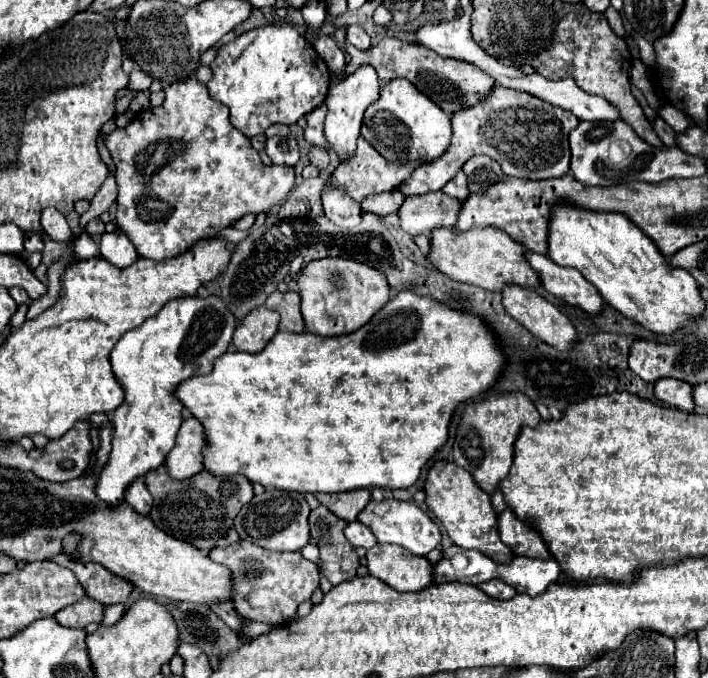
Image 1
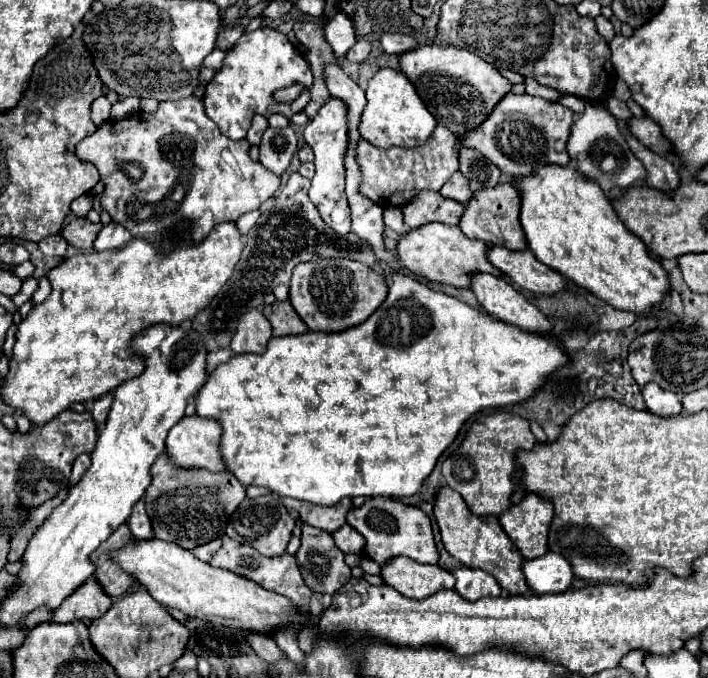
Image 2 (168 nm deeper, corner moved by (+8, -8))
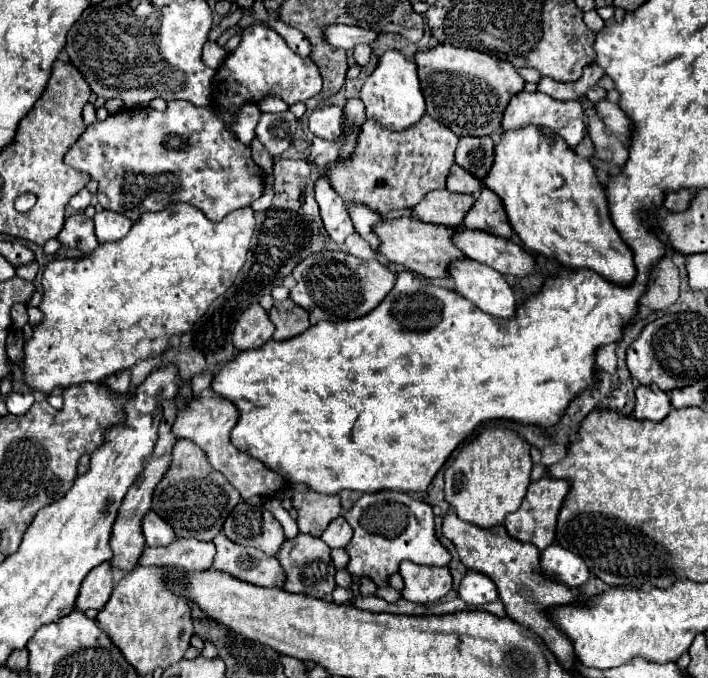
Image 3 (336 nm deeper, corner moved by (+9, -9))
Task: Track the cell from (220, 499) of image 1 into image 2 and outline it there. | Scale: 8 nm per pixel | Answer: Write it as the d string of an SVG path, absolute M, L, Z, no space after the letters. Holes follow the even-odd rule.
M159 455L159 459L151 467L151 487L145 495L147 515L153 525L153 533L157 539L177 543L183 549L195 549L197 545L209 543L219 537L219 527L223 535L223 527L227 527L227 519L245 499L243 485L227 473L211 473L203 469L183 471L171 467L167 455Z

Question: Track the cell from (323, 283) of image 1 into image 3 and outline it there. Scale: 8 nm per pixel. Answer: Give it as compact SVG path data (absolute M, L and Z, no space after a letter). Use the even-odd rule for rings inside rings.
M338 250L310 254L294 268L292 276L296 278L296 286L290 290L290 298L308 310L312 324L320 320L338 322L348 318L360 318L374 310L396 282L394 272L382 262L360 260L348 252Z

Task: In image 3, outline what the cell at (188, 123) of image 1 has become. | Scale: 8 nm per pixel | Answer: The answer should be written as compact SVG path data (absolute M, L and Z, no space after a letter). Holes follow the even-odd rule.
M184 100L168 102L166 112L156 112L152 108L124 108L110 114L104 122L94 122L70 146L64 162L76 170L88 172L94 180L98 180L98 202L102 208L122 212L132 222L136 222L144 212L160 212L174 202L194 204L210 220L218 222L228 212L250 206L252 200L262 196L264 188L262 170L252 160L250 148L232 132L226 132L210 108L198 108Z

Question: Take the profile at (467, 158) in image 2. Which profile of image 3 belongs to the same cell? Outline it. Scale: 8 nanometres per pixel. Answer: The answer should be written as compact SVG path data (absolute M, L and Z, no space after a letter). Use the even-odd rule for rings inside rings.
M462 136L456 148L456 164L472 172L478 180L486 176L494 156L494 138L492 136Z

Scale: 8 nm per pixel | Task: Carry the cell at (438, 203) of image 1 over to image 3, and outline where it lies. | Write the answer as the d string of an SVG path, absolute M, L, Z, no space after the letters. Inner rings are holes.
M434 190L428 192L414 208L412 212L424 220L424 222L432 222L432 224L444 224L444 226L460 226L466 212L472 208L474 204L474 196L468 194L452 194L448 190Z

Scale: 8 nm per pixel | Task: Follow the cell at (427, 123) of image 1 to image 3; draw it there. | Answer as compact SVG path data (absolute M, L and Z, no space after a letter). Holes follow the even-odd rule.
M388 48L380 56L376 70L368 76L368 80L362 86L360 98L366 104L366 116L376 118L378 122L382 122L390 130L408 128L410 124L418 122L426 112L424 96L422 96L422 90L420 90L420 80L418 80L418 72L416 72L416 64L414 64L414 60L408 60L396 48Z

